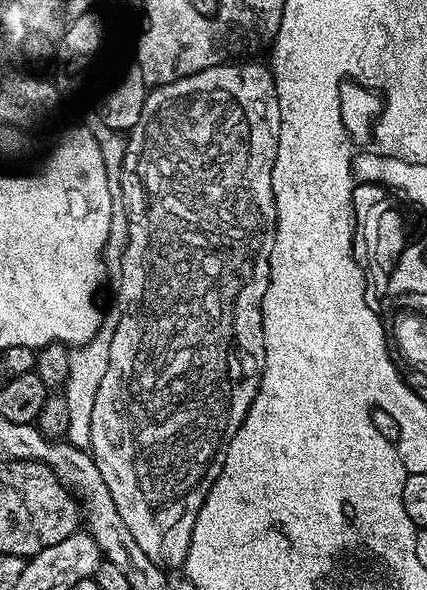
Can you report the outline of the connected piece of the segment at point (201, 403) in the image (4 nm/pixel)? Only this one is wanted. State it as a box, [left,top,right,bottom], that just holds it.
[88,62,278,570]

